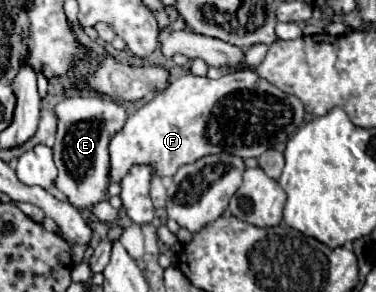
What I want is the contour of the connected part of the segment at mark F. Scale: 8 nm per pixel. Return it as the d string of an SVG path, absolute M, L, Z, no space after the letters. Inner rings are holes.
M234 72L218 80L198 78L184 74L168 84L166 90L156 94L144 106L140 106L110 140L110 180L120 182L132 166L150 166L158 178L172 178L182 164L192 164L208 154L228 152L242 158L260 156L262 152L286 144L288 138L300 128L304 120L304 106L296 96L284 94L274 84L258 78L254 72Z

